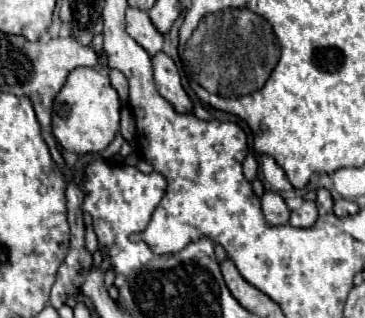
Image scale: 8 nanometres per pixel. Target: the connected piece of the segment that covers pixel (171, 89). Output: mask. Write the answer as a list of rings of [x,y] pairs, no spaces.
[[[160,51],[158,55],[152,57],[152,67],[154,67],[154,83],[158,87],[158,93],[166,101],[170,101],[176,111],[180,111],[180,113],[192,111],[192,103],[190,103],[186,91],[182,89],[180,75],[178,75],[174,61],[166,53]]]

